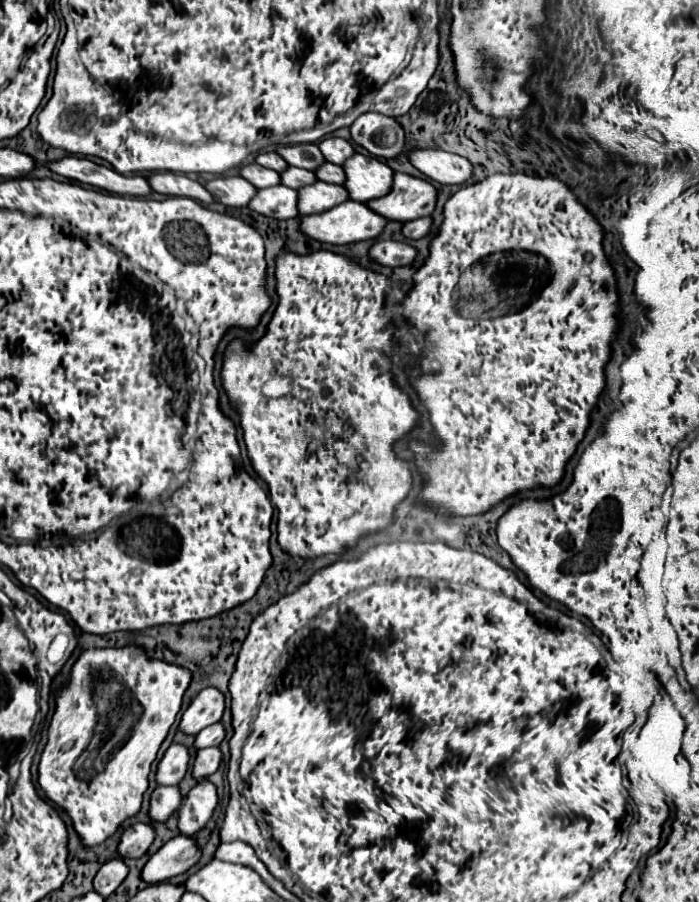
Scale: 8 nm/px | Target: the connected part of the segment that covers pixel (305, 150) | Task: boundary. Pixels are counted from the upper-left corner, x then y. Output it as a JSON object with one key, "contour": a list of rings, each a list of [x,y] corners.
{"contour":[[[303,143],[303,145],[287,145],[287,147],[279,147],[277,153],[295,167],[303,167],[309,171],[315,171],[315,167],[319,167],[321,163],[325,163],[325,157],[319,149],[317,143]]]}

